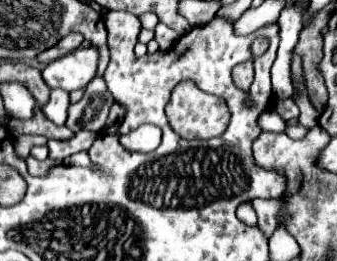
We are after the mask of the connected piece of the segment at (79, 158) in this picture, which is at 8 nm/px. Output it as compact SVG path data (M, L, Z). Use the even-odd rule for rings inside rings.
M81 151L79 153L72 155L68 159L68 161L67 161L67 159L65 159L64 164L85 166L85 167L91 167L91 169L96 169L96 167L93 165L93 163L91 163L89 155L86 151Z

